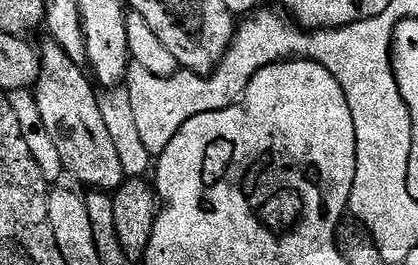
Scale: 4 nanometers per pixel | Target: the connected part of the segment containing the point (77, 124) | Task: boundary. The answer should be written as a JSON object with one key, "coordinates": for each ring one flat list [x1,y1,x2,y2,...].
{"coordinates":[[45,40,39,43,38,49,40,75,34,95,39,115,46,124,47,135,58,148,65,171,69,175,72,173,82,185,92,186,88,188,93,191,115,192,126,181,126,175,118,151,114,148,114,139,106,128,106,120,102,120,100,98,96,94,97,87,93,79,81,63,70,60,70,56,62,52,57,42]]}

